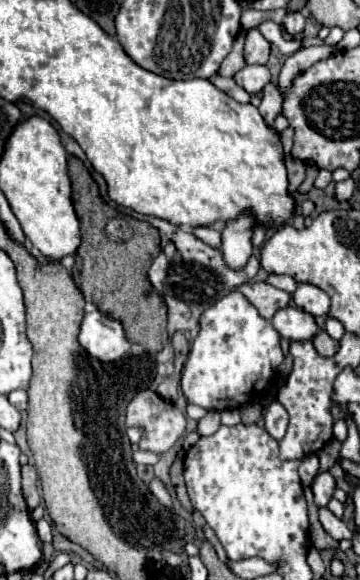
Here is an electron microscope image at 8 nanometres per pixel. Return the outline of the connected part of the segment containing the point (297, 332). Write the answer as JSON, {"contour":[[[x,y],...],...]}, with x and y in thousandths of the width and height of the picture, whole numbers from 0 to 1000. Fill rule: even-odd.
{"contour":[[[786,531],[758,545],[758,562],[797,586],[869,586],[886,572],[875,548],[836,531]]]}

